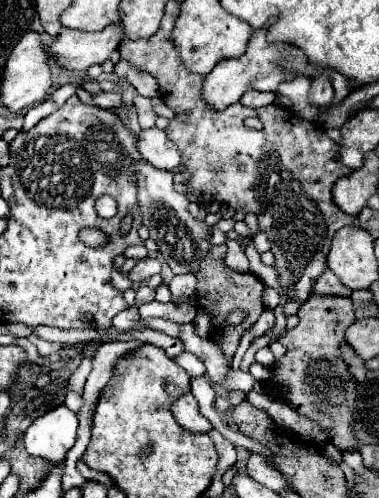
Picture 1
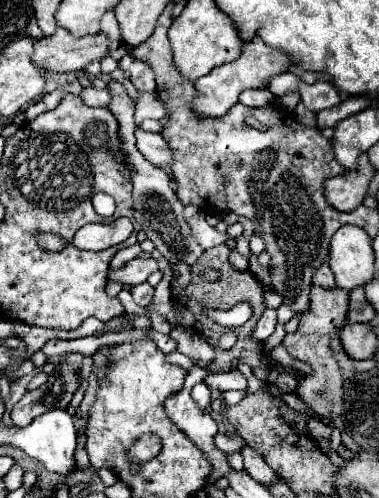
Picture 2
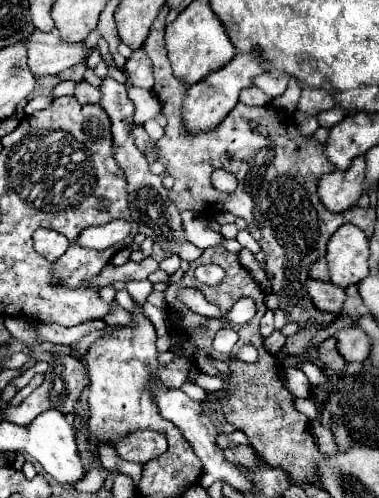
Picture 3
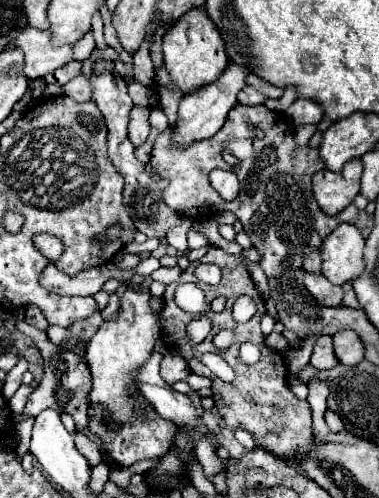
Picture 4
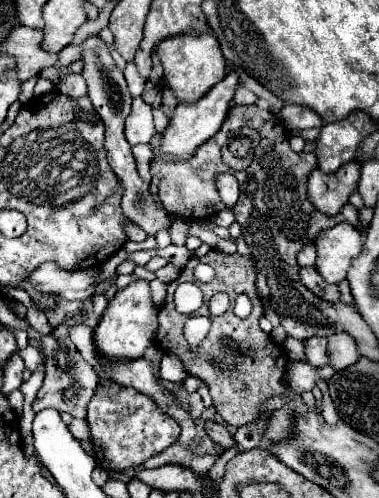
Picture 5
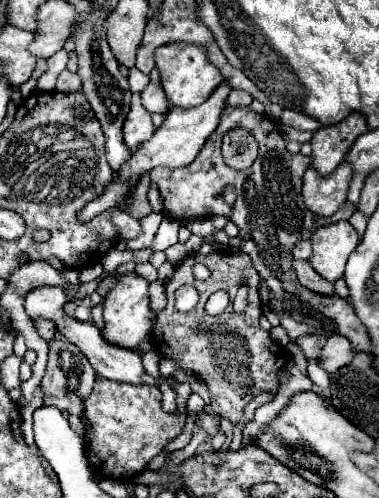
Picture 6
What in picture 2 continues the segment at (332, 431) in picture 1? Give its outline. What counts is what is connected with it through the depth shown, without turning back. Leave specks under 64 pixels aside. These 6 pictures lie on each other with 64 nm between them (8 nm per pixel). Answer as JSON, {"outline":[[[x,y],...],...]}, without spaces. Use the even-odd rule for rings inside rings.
{"outline":[[[312,286],[310,292],[310,304],[308,310],[300,314],[300,324],[298,330],[294,334],[286,334],[284,338],[284,346],[290,352],[290,356],[306,362],[312,368],[312,374],[304,374],[304,372],[294,372],[296,380],[298,380],[298,388],[296,388],[296,396],[308,404],[314,414],[318,414],[320,418],[324,418],[326,422],[332,422],[334,416],[344,416],[344,376],[338,368],[338,362],[332,354],[330,342],[334,338],[338,338],[340,330],[346,326],[348,322],[348,292],[342,288],[332,288],[332,290],[324,290],[324,288],[316,288]]]}

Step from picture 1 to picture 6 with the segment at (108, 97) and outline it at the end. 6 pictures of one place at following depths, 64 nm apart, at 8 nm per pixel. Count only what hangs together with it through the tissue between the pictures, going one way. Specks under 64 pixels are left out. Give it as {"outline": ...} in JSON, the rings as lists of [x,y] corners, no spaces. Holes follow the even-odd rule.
{"outline":[[[64,70],[64,72],[58,76],[56,90],[58,90],[58,92],[64,92],[64,94],[70,94],[70,92],[82,92],[82,80],[80,80],[78,74],[72,74],[72,72]]]}

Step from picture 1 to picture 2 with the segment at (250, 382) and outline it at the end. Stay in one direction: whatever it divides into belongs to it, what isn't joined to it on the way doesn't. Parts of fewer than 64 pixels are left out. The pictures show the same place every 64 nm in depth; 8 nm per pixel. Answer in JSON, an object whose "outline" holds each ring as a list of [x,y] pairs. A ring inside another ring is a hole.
{"outline":[[[234,368],[234,370],[228,370],[228,372],[218,372],[218,374],[210,374],[204,378],[204,382],[208,386],[212,386],[214,390],[246,390],[248,388],[248,380],[246,376]]]}

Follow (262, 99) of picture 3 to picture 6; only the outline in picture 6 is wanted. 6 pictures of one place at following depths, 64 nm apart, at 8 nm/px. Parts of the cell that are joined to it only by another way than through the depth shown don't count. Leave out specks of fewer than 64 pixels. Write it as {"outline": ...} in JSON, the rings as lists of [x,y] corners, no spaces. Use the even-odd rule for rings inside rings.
{"outline":[[[232,90],[230,96],[228,96],[228,104],[230,106],[250,106],[252,104],[252,96],[244,90]]]}

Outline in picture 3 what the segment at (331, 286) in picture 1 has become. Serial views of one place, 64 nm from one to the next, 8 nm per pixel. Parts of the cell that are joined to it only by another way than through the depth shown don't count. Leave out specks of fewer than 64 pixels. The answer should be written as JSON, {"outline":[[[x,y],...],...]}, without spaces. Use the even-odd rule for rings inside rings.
{"outline":[[[326,258],[316,260],[316,264],[312,264],[310,268],[310,278],[314,280],[322,280],[322,282],[330,282],[330,274],[328,274],[328,262]]]}

